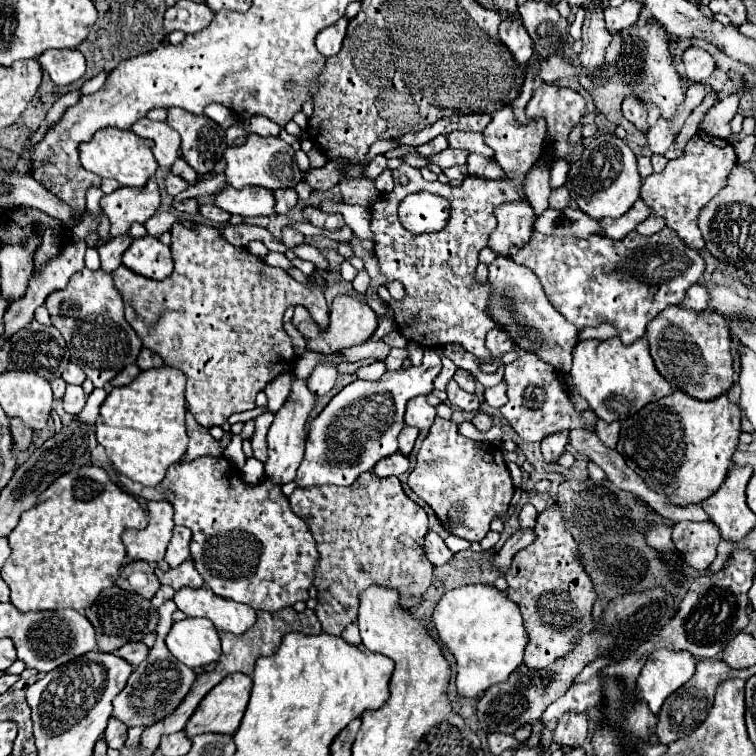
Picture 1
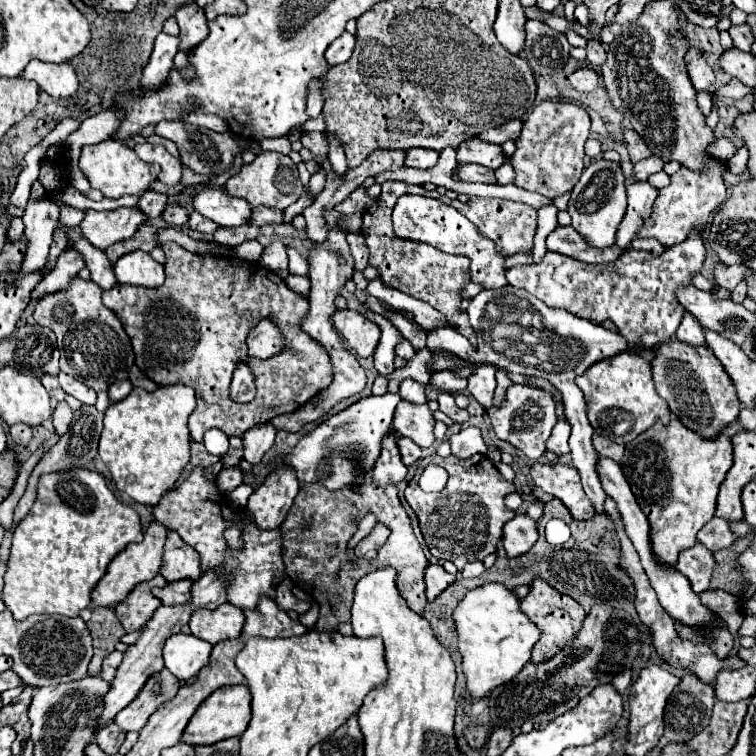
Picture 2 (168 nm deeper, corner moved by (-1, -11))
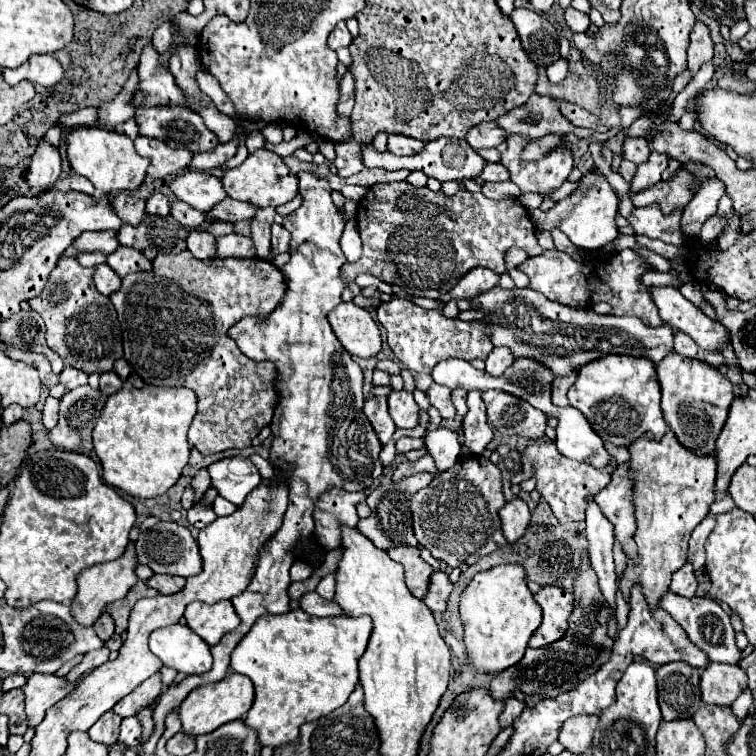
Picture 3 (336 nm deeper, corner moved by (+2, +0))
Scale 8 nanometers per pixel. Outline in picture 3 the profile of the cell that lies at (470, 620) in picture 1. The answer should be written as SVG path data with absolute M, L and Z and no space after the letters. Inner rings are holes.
M497 564L473 576L459 602L465 628L465 646L471 664L483 672L503 672L525 654L531 634L541 624L541 606L535 602L519 564Z

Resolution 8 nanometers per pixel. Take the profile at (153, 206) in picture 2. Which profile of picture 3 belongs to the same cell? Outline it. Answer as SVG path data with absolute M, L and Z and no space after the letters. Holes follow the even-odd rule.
M119 192L111 198L111 206L115 208L115 214L123 220L123 224L141 224L145 214L145 200L133 198L129 192Z

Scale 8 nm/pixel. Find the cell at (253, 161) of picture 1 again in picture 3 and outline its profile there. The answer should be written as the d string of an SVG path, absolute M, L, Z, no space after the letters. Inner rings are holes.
M261 148L253 154L247 156L247 160L237 166L237 168L231 168L231 170L225 170L223 178L223 188L227 192L229 198L235 198L235 200L241 200L241 202L249 202L257 208L265 208L265 206L281 206L289 200L293 200L297 196L297 176L291 174L291 170L283 164L281 156L277 156L275 152L267 150L267 148Z

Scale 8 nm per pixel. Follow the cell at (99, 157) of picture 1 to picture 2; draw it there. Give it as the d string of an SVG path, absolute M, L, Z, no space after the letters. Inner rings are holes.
M114 137L96 145L82 147L80 169L88 177L90 185L94 189L100 189L110 199L118 199L122 195L142 195L150 187L150 183L156 181L156 175L152 175L152 165L138 159L138 155L126 143Z

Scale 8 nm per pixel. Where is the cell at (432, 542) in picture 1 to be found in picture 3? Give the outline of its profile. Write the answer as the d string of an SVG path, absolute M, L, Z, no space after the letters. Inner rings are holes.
M433 572L431 586L429 586L429 592L427 592L423 602L429 606L429 610L433 614L441 614L441 612L445 612L445 604L447 604L447 598L449 598L451 590L453 590L453 584L449 582L447 574Z

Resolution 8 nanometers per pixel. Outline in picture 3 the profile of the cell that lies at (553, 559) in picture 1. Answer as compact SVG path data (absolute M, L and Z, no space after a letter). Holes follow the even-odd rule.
M543 586L535 594L535 600L543 610L543 622L533 632L529 646L541 648L561 640L563 632L567 632L567 618L573 612L573 594L557 586Z

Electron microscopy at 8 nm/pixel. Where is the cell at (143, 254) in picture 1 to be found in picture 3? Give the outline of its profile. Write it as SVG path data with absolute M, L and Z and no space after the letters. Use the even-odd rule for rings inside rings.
M119 246L113 254L107 256L107 264L123 278L131 272L141 272L141 270L149 270L151 262L143 256L143 252L135 250L135 248L127 248L127 246Z

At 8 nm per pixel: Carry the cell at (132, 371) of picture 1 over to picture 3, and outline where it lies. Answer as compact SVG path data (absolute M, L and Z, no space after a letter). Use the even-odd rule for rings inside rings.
M103 372L101 374L101 382L99 382L99 390L105 394L105 396L111 396L113 392L121 390L123 382L119 380L119 376L115 376L115 372Z

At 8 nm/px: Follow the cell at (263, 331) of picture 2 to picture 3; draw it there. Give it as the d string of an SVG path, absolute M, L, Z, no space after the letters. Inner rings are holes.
M299 172L297 178L303 202L283 222L283 226L291 232L291 260L279 268L287 282L285 298L269 314L267 322L251 318L241 320L229 328L229 336L237 342L239 350L247 358L271 360L277 368L279 376L275 380L275 388L279 392L279 402L271 420L273 442L269 448L269 460L275 468L277 480L279 472L285 472L285 478L279 482L289 488L289 506L283 526L259 554L259 564L249 586L243 594L231 600L235 612L241 618L241 624L233 632L227 632L221 642L211 648L213 668L199 676L187 676L181 684L169 686L159 696L159 704L153 712L155 732L143 746L143 750L149 754L155 752L155 744L163 734L163 720L167 712L177 708L193 688L225 678L231 650L251 630L255 620L263 614L285 614L291 610L287 594L291 584L289 568L295 562L291 548L295 548L303 536L313 534L315 524L311 514L315 498L329 488L343 488L349 492L365 490L383 472L383 464L379 460L383 444L379 442L371 422L363 416L363 372L343 350L327 320L327 312L341 302L341 292L345 288L339 278L339 270L347 258L339 246L339 240L345 222L357 208L357 202L347 202L345 214L339 214L331 202L333 190L327 178L319 178L313 172Z

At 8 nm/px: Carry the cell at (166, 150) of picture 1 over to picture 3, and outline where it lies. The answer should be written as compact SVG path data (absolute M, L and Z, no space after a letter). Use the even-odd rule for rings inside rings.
M145 136L135 138L135 150L139 152L139 156L151 160L147 168L147 176L151 178L175 176L181 170L185 170L193 158L193 152L187 152L185 148L169 148L161 140L145 138Z

